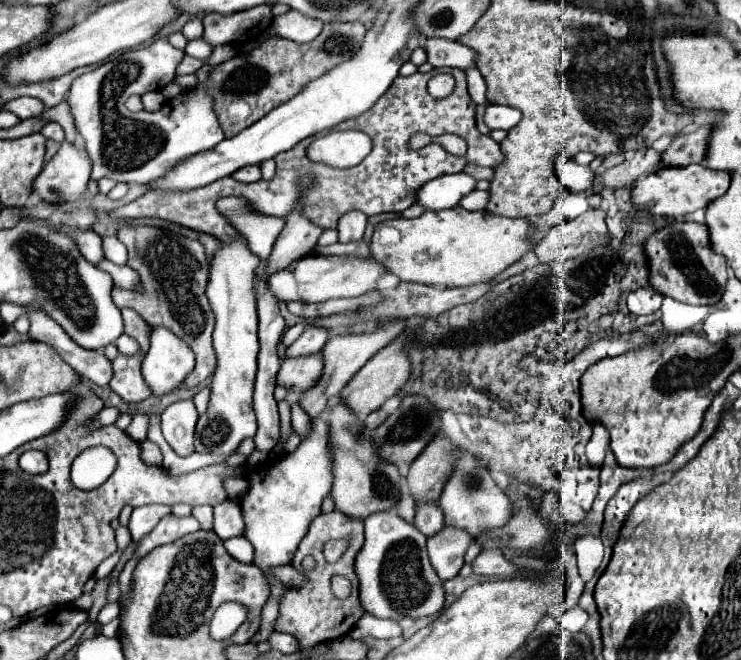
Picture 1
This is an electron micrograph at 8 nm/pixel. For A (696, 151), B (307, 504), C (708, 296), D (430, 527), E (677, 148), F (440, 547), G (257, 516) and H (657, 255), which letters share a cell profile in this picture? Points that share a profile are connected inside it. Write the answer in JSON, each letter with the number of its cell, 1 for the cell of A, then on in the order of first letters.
{"A":1,"B":2,"C":3,"D":4,"E":1,"F":5,"G":2,"H":3}

